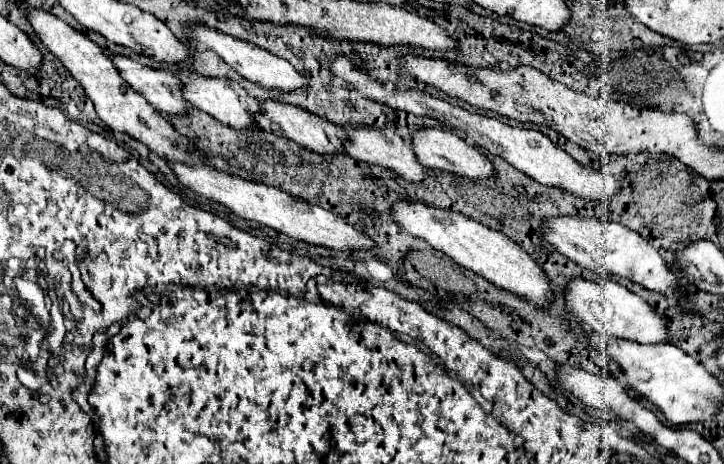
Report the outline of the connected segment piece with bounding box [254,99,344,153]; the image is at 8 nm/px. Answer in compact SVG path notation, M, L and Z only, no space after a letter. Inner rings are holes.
M264 99L260 101L260 111L254 115L254 121L264 129L270 131L274 135L282 135L288 137L312 151L320 151L320 153L336 153L336 151L344 151L342 147L342 139L344 139L344 129L330 123L324 117L316 117L314 113L300 109L296 105L288 105L288 103L278 103L272 99Z

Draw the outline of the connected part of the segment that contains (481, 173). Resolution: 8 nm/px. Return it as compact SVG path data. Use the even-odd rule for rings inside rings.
M418 127L410 139L410 147L418 163L424 165L426 169L436 167L436 169L444 169L450 173L458 173L462 177L470 177L470 179L484 179L492 175L492 163L482 153L478 153L468 141L460 139L458 135L442 127Z

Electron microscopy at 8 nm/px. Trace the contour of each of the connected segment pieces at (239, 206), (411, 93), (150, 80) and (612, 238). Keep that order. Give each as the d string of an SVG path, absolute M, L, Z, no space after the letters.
M166 159L166 163L170 165L178 181L186 185L188 189L192 189L194 193L226 205L232 213L236 213L242 219L254 219L256 223L276 229L292 239L300 239L300 241L314 243L314 245L324 245L330 249L368 249L374 245L364 233L358 233L356 229L352 229L344 219L340 219L332 211L326 211L320 205L312 205L304 199L298 199L282 189L270 187L258 181L248 181L248 179L236 177L232 173L220 171L210 165L200 165L200 163L186 165L178 161L170 161L170 159Z
M344 53L330 57L328 59L328 69L330 69L330 73L332 73L334 79L344 81L350 89L358 91L362 97L368 97L368 99L378 101L382 105L388 105L392 109L402 109L402 111L408 111L408 113L414 113L414 115L434 117L434 119L442 121L446 127L464 133L470 141L474 141L476 145L480 145L484 151L502 157L504 161L508 161L512 167L520 169L522 173L526 173L534 181L538 181L542 185L566 189L570 193L576 193L578 197L600 201L604 205L604 211L610 207L612 197L620 189L618 181L610 173L600 173L600 171L592 171L592 169L586 169L586 167L578 165L576 161L572 161L572 157L568 157L568 153L564 153L560 147L556 147L546 135L542 135L536 129L510 127L510 125L502 123L500 119L486 117L486 115L480 115L480 113L470 113L470 111L466 111L466 109L462 109L458 105L452 105L448 101L432 97L426 91L418 91L418 89L388 91L386 85L380 83L378 79L374 79L368 69L360 69L358 65L354 65L352 57L348 57Z
M104 51L104 55L114 63L120 77L146 101L150 101L154 109L168 115L180 115L186 111L186 107L190 107L180 97L180 81L176 81L172 71L154 69L134 61L132 57L110 51Z
M556 215L544 217L540 237L548 241L558 253L576 261L578 265L592 269L604 277L626 277L644 289L664 293L674 297L674 287L678 287L674 271L666 265L660 253L636 231L614 223L614 221L600 221L596 217L580 217L580 215Z

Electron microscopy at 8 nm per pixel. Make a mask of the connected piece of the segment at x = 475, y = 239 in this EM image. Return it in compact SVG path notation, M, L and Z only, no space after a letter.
M396 199L390 205L390 215L392 215L392 221L400 225L404 231L428 241L434 249L454 259L460 267L466 267L482 275L490 283L502 289L508 289L532 303L538 303L542 307L548 305L550 287L542 269L520 245L516 245L512 239L508 239L500 231L494 231L474 221L472 217L466 217L464 213L458 213L452 209L438 209L424 201L412 201L412 199Z

